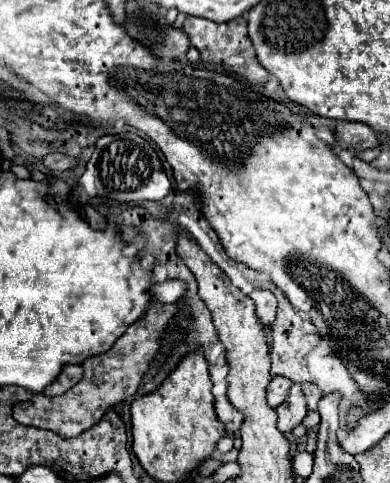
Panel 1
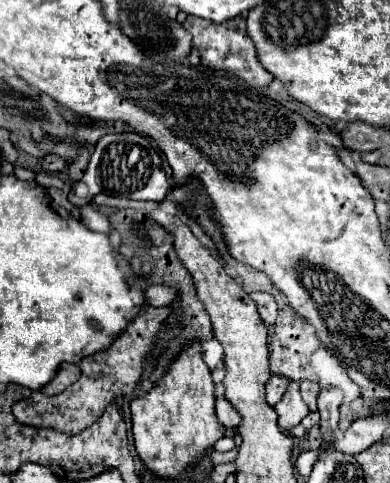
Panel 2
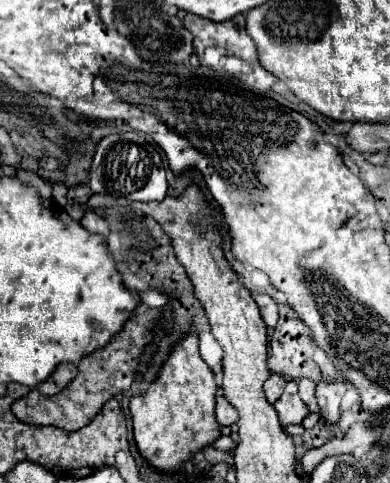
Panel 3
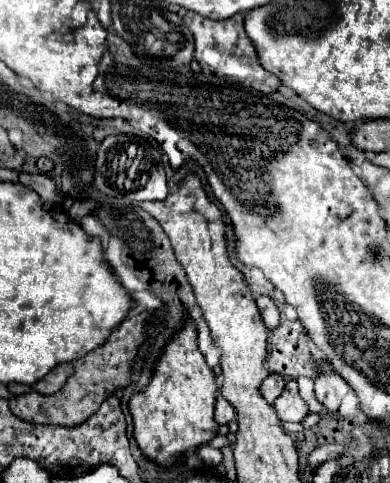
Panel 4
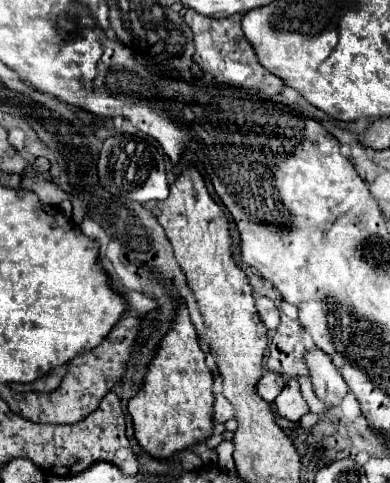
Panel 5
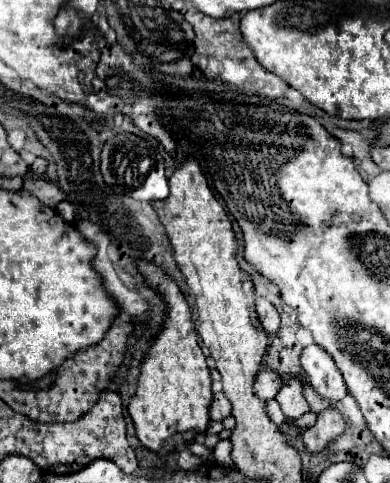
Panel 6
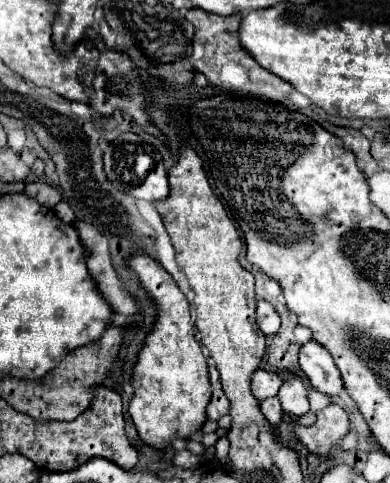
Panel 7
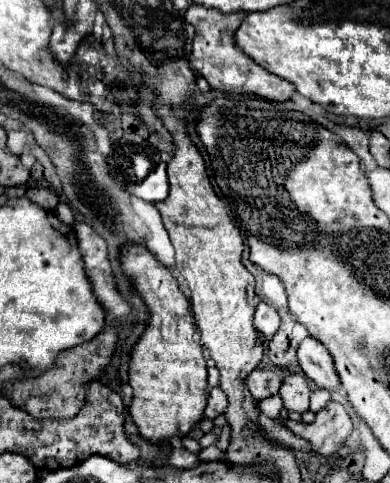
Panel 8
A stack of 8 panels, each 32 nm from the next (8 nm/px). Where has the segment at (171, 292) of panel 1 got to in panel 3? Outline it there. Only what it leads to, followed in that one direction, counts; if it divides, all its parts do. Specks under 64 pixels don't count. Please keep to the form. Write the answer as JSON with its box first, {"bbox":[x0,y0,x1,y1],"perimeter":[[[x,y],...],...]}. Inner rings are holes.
{"bbox":[140,288,170,308],"perimeter":[[[154,288],[154,290],[148,290],[148,292],[140,294],[140,300],[142,300],[142,304],[146,304],[146,306],[150,306],[150,308],[162,308],[162,306],[168,304],[170,296],[164,294],[162,290]]]}

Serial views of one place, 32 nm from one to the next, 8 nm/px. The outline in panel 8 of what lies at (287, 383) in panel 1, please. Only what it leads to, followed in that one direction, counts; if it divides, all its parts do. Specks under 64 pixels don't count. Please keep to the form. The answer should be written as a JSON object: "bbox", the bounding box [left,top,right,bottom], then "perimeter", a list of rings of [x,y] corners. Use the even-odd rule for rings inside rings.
{"bbox":[248,368,282,402],"perimeter":[[[256,368],[250,376],[248,376],[248,390],[252,392],[252,396],[260,402],[268,396],[278,394],[278,388],[282,384],[282,376],[278,372],[268,372],[268,370],[260,370]]]}

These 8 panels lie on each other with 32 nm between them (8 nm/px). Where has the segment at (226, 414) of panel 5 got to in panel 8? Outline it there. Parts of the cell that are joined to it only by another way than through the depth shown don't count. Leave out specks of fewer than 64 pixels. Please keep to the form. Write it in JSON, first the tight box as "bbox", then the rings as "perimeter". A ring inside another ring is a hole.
{"bbox":[204,388,228,420],"perimeter":[[[212,388],[210,396],[208,396],[208,404],[206,404],[206,410],[204,410],[204,418],[208,420],[214,420],[216,416],[224,414],[224,408],[228,406],[228,400],[224,396],[224,392],[220,388]]]}

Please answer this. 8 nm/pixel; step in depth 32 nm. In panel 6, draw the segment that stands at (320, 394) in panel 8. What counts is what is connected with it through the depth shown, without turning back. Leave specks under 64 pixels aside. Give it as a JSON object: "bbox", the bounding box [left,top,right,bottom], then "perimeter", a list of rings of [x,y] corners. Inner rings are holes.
{"bbox":[302,380,330,414],"perimeter":[[[304,380],[302,384],[304,384],[304,396],[306,396],[306,402],[310,404],[310,410],[312,410],[312,412],[316,412],[316,414],[318,414],[318,412],[322,412],[326,406],[330,406],[330,404],[328,404],[328,400],[320,398],[320,396],[314,392],[314,388],[310,386],[310,382],[306,382],[306,380]]]}

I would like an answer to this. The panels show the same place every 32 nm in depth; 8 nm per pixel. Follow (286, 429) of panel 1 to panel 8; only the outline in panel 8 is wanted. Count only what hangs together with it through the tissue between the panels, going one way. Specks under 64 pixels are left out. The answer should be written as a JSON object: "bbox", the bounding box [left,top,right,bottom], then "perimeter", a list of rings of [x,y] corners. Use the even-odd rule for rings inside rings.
{"bbox":[280,374,310,414],"perimeter":[[[288,374],[280,386],[280,398],[288,412],[304,414],[308,410],[310,386],[302,374]]]}

